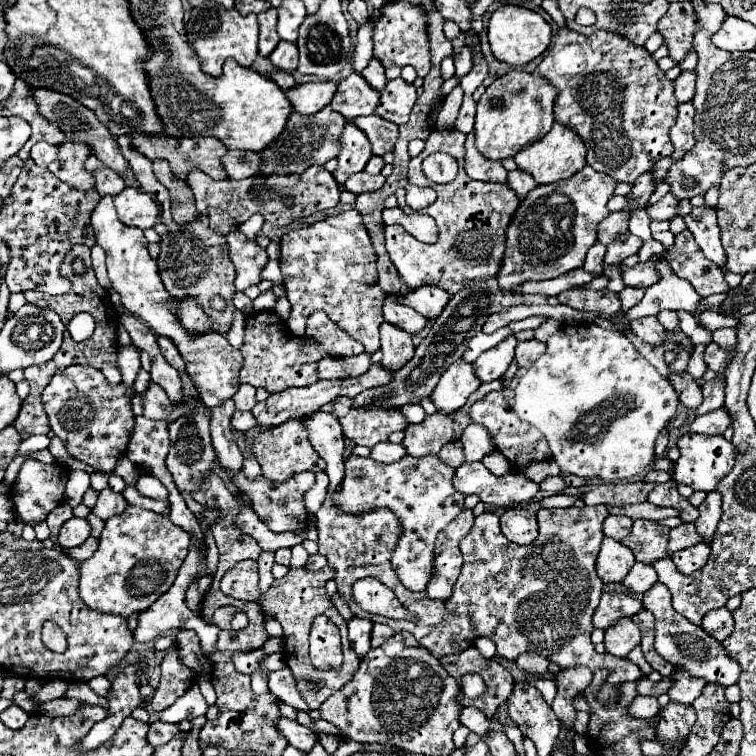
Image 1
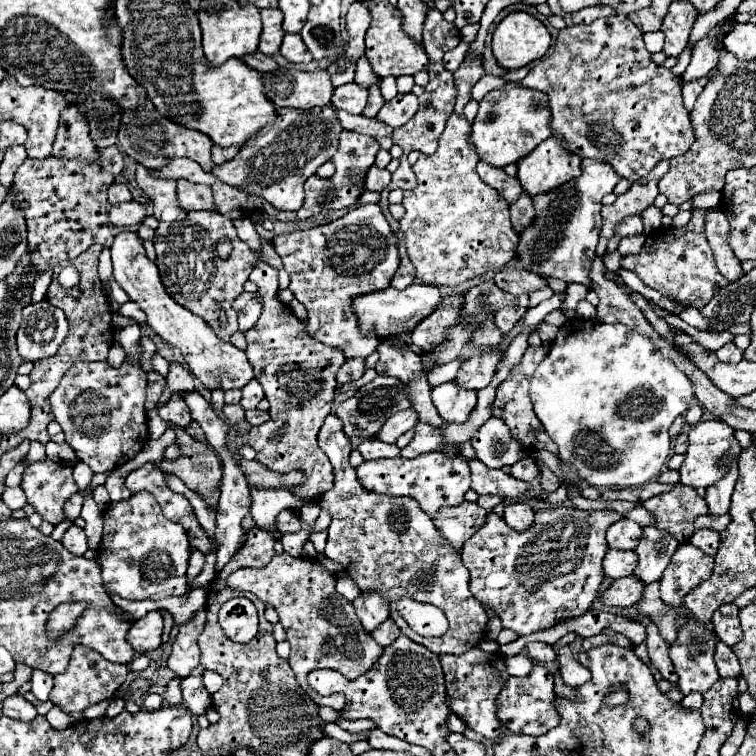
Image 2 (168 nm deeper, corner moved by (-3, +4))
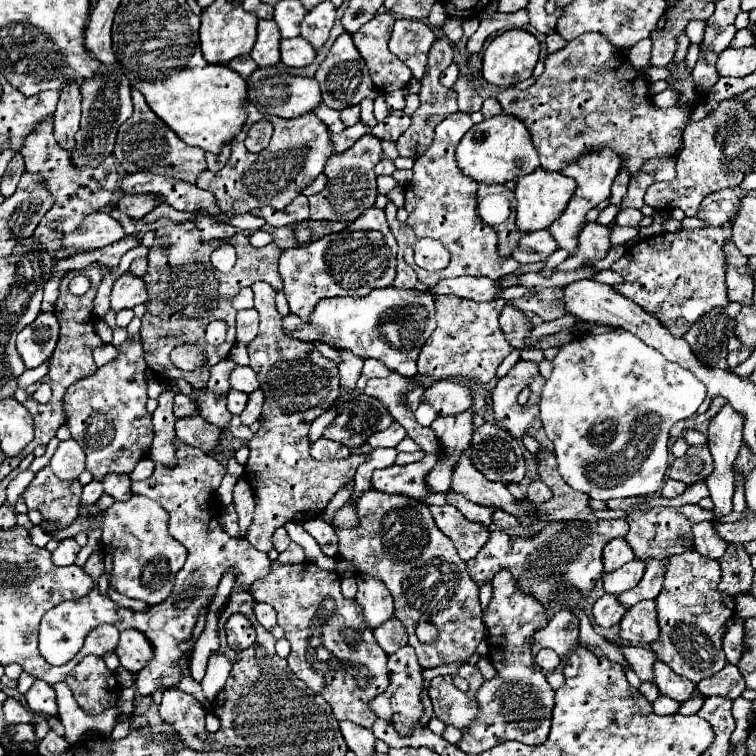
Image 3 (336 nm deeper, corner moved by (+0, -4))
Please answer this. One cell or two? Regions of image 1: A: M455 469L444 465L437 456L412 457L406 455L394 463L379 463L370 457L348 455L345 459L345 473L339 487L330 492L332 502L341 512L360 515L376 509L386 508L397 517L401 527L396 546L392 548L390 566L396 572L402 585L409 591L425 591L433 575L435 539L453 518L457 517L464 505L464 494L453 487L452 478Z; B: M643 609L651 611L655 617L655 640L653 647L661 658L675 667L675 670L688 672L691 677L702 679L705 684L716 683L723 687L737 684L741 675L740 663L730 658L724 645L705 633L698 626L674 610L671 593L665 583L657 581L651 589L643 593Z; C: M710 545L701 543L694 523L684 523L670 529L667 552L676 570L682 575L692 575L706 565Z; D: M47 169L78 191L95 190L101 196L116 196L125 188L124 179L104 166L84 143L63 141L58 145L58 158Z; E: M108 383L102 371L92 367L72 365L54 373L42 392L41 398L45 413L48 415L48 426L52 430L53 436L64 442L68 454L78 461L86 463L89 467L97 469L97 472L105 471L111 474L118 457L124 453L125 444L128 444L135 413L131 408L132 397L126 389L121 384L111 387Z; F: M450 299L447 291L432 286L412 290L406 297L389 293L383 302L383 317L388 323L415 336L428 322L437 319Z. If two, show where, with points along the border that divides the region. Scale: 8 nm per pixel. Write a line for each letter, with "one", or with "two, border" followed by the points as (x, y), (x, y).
A: one
B: one
C: two, border (700, 542), (684, 548), (669, 554)
D: two, border (92, 154), (84, 160), (83, 166), (92, 176), (95, 189)
E: one
F: two, border (401, 297), (400, 301), (403, 304), (411, 306), (428, 321)

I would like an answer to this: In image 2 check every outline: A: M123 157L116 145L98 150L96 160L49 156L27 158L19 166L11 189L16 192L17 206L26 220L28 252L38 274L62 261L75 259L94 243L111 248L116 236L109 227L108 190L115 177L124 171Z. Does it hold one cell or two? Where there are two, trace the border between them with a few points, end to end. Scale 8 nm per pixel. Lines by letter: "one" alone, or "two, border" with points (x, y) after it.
A: one

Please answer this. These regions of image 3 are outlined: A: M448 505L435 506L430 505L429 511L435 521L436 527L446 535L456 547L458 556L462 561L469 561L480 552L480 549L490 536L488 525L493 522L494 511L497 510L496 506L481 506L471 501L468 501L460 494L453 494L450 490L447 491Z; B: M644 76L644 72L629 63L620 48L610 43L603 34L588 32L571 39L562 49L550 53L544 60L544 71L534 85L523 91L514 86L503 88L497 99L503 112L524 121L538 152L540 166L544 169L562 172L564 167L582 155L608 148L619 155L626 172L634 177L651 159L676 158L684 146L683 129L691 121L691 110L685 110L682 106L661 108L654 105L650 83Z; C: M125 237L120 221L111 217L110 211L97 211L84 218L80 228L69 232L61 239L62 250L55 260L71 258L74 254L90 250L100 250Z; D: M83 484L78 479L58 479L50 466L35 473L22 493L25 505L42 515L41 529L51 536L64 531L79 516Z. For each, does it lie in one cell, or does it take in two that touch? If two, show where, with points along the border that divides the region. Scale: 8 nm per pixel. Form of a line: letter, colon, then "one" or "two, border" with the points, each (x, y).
A: two, border (449, 503), (454, 505), (468, 518), (479, 521), (487, 526)
B: one
C: one
D: one

